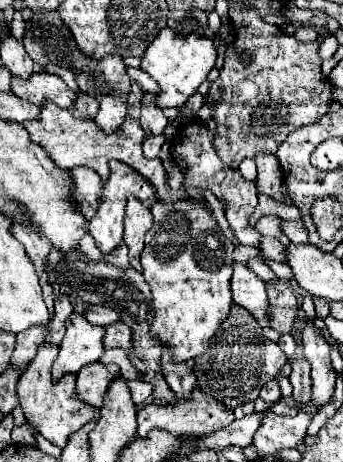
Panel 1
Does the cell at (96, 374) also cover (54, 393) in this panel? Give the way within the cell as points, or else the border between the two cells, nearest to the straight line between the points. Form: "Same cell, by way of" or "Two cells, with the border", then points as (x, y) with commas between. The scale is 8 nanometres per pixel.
Two cells, with the border (77, 375), (75, 387), (78, 398), (81, 398), (84, 402), (90, 403), (90, 406), (95, 406), (96, 408), (100, 409)

